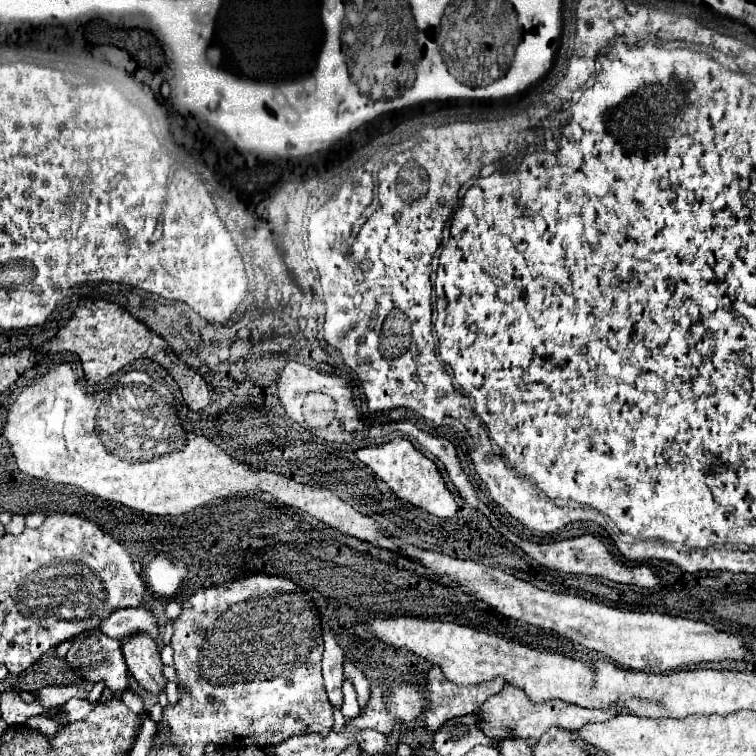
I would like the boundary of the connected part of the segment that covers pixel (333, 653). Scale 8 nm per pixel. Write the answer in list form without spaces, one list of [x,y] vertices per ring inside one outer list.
[[[326,618],[322,620],[324,626],[324,658],[322,658],[322,674],[324,674],[324,690],[328,694],[328,702],[334,708],[342,708],[342,682],[344,682],[344,654],[338,642],[334,640]]]

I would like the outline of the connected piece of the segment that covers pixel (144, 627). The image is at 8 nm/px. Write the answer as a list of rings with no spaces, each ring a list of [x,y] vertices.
[[[126,608],[126,610],[114,612],[108,620],[104,620],[100,630],[106,636],[116,640],[126,640],[128,636],[134,636],[134,634],[146,634],[156,644],[162,644],[158,620],[150,610],[144,610],[144,608]]]

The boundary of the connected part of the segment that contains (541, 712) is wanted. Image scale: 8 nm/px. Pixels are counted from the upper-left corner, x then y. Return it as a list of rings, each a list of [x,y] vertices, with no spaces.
[[[506,684],[504,690],[500,690],[498,694],[490,696],[486,700],[486,704],[480,706],[480,710],[476,712],[476,716],[480,718],[480,728],[484,730],[484,734],[488,738],[492,738],[494,746],[500,748],[500,742],[506,738],[522,738],[522,740],[540,740],[540,736],[548,730],[548,728],[564,728],[564,730],[578,730],[588,722],[604,722],[610,720],[612,716],[620,714],[620,708],[612,706],[608,710],[588,710],[588,708],[580,708],[574,704],[566,704],[560,700],[550,700],[548,704],[534,704],[528,700],[528,696],[524,694],[524,690],[520,688],[512,688],[510,684]]]

